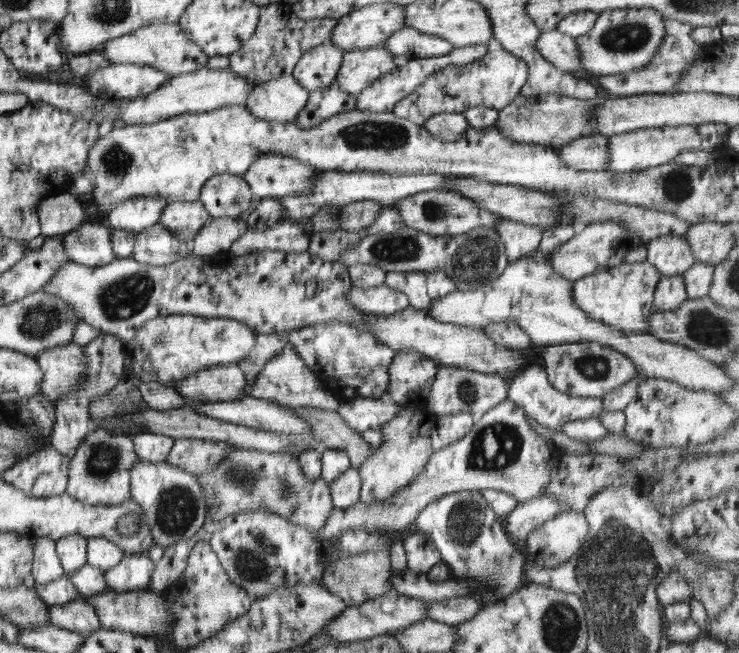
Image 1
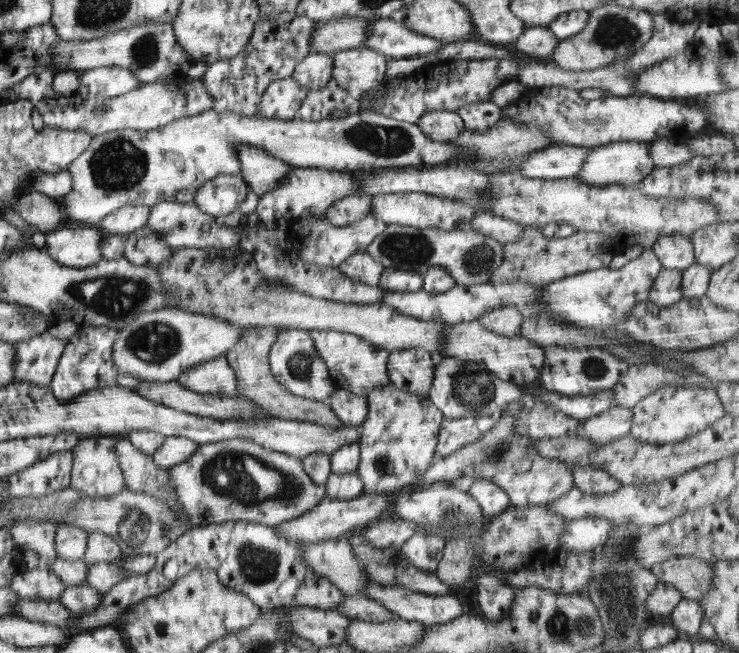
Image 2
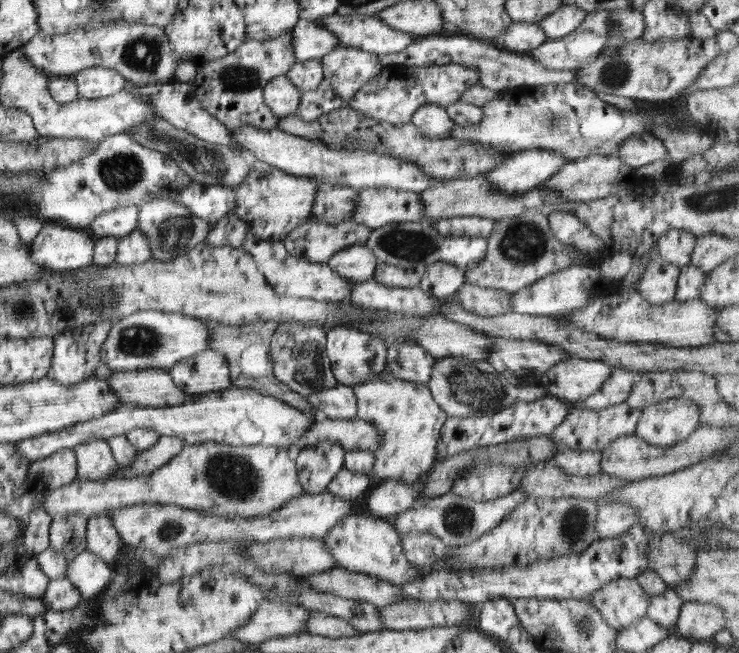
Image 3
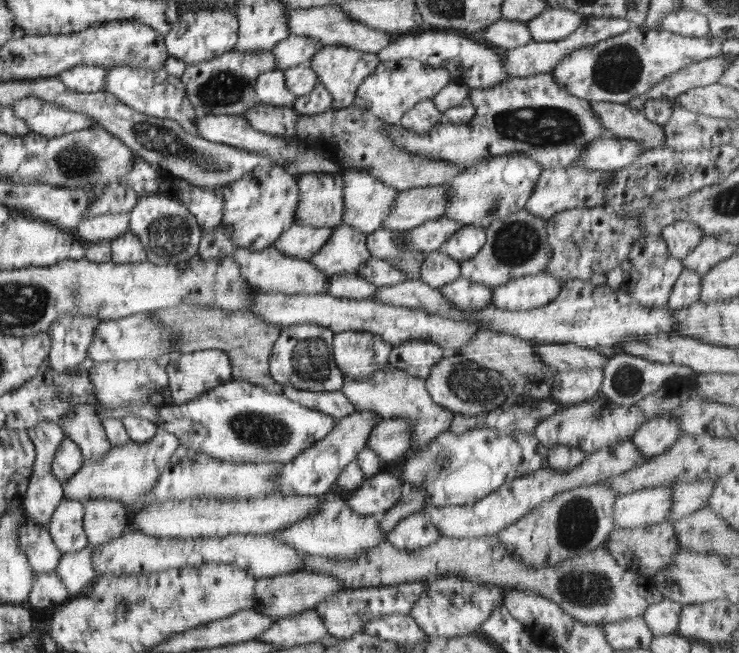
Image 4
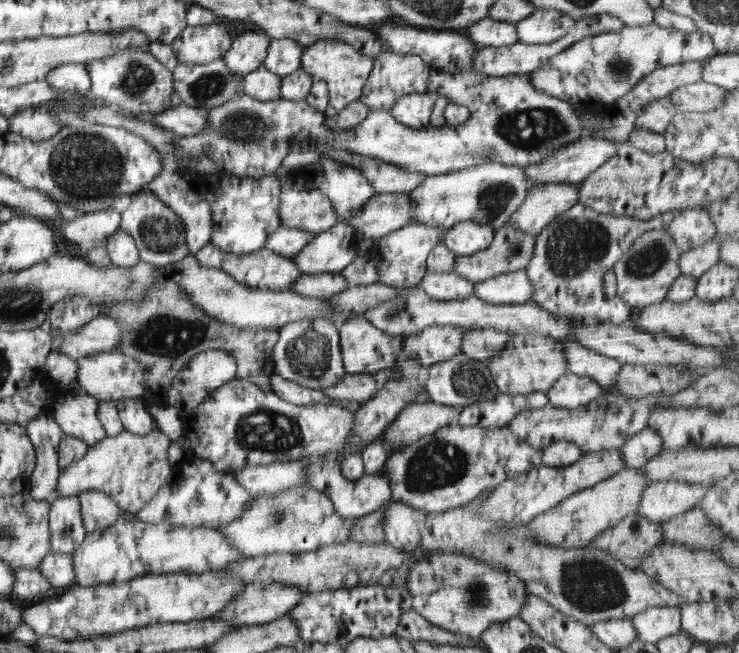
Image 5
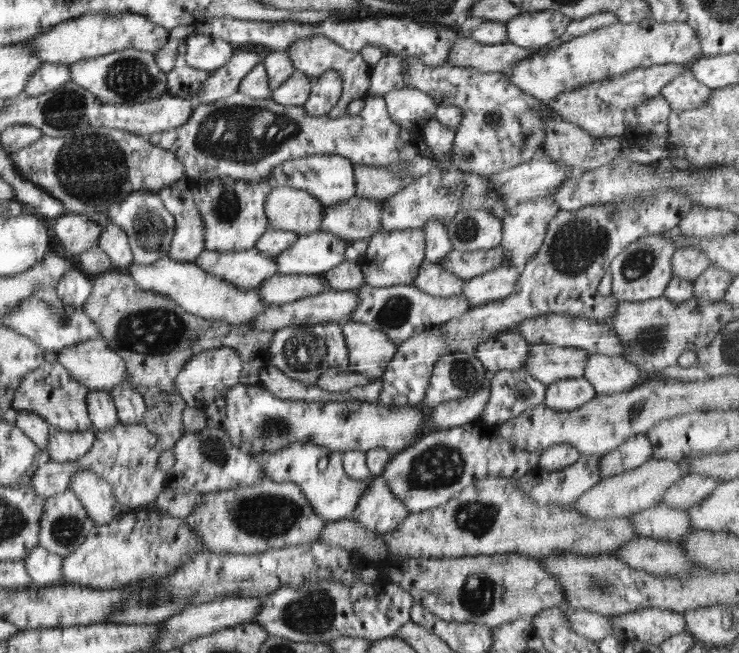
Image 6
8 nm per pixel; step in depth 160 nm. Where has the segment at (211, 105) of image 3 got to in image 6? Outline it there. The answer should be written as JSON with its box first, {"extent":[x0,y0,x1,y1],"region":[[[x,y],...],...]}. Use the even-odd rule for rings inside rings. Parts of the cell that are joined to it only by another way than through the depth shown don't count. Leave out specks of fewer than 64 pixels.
{"extent":[166,65,211,103],"region":[[[189,65],[173,67],[166,73],[166,88],[174,98],[194,103],[195,95],[211,72],[191,68]]]}

